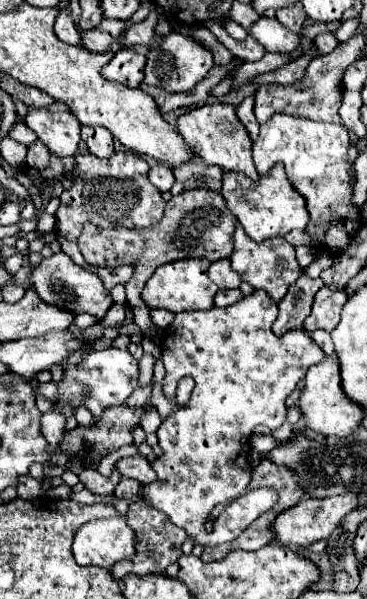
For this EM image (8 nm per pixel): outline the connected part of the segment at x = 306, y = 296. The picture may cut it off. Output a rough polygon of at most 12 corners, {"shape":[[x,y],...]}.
{"shape":[[304,274],[278,302],[276,336],[302,330],[322,278]]}

